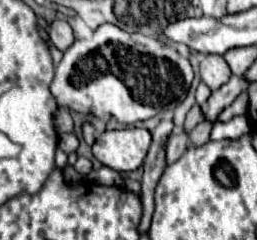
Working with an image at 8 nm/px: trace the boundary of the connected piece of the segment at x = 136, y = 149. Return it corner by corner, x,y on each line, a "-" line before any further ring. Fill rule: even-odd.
122,129
122,131
104,131
96,137
92,145
94,157
120,173
136,171
150,147
148,129

